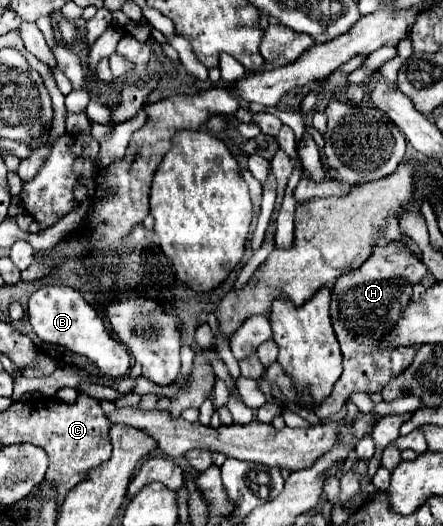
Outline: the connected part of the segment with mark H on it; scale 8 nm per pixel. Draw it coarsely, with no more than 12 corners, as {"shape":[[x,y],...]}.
{"shape":[[400,240],[338,278],[330,314],[344,372],[316,408],[380,392],[414,346],[376,352],[424,274]]}

